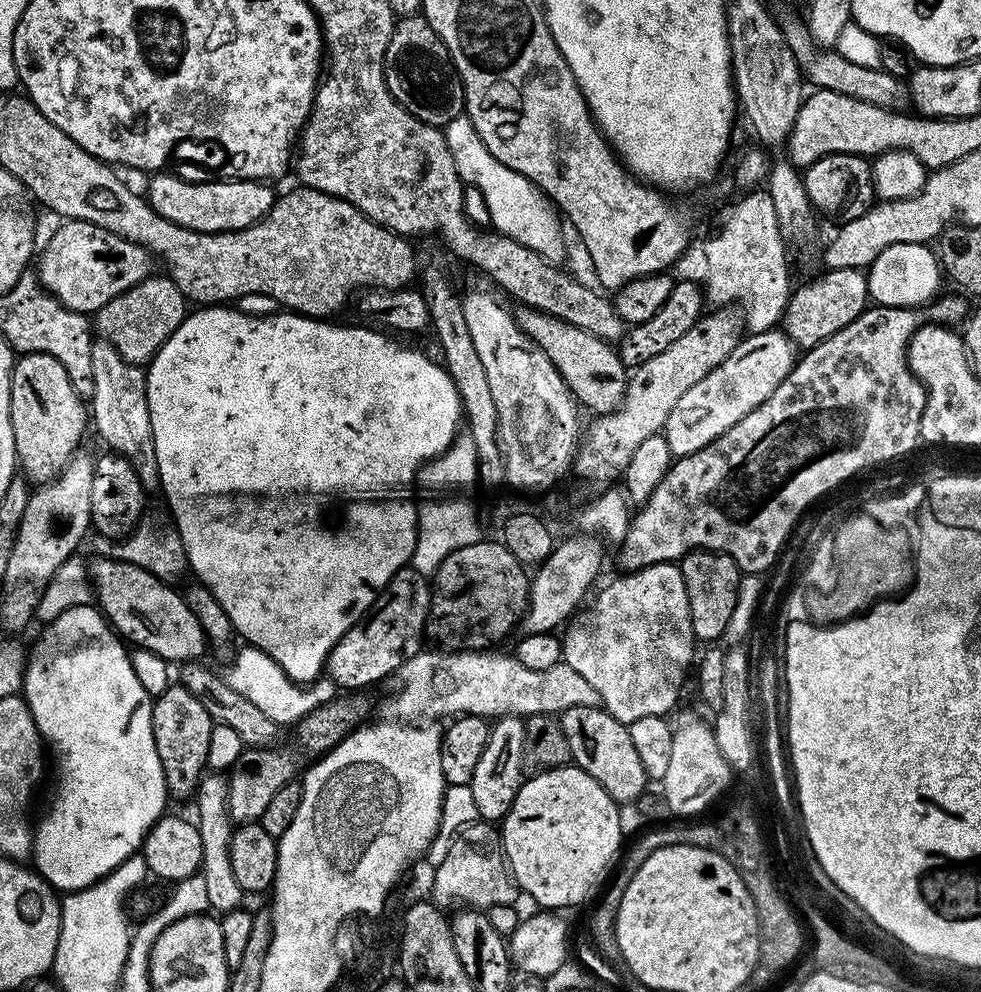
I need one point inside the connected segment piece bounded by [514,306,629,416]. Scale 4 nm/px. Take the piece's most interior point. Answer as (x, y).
(591, 367)

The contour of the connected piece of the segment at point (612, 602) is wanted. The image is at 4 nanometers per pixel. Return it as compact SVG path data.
M679 563L646 566L641 572L621 577L617 584L608 584L597 594L585 616L577 615L567 625L568 633L562 636L562 660L598 690L605 710L618 722L629 725L638 722L638 718L669 715L688 676L688 667L691 669L697 659L698 641L690 622L690 598L686 598L686 582Z

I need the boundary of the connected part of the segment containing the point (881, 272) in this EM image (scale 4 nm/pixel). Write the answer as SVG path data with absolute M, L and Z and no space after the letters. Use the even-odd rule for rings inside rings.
M895 244L886 246L872 267L867 269L869 297L877 305L886 308L915 308L937 299L942 269L935 251L928 244ZM937 291L937 292L936 292Z

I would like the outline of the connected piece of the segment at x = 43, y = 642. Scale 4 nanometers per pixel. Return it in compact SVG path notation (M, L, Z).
M91 603L79 604L73 608L67 608L62 614L58 614L58 618L47 621L43 625L44 633L36 640L36 645L31 645L30 651L28 652L28 665L24 671L24 686L22 689L22 699L25 704L28 705L30 714L34 718L34 722L38 726L40 731L40 739L44 741L47 751L56 759L56 793L52 796L52 805L48 808L48 813L41 818L40 824L35 825L34 835L32 837L32 851L30 853L31 859L34 861L36 859L36 864L34 863L35 871L39 872L49 884L52 885L53 889L59 890L61 893L67 894L70 892L78 892L81 888L89 888L92 884L97 884L97 882L102 879L106 874L110 874L110 870L114 870L114 866L118 866L122 862L126 862L126 858L137 855L141 851L146 834L150 829L155 826L156 821L160 819L161 816L165 815L166 808L164 808L164 803L170 800L168 795L168 787L164 781L164 775L162 774L162 762L158 762L158 750L154 746L154 734L152 733L152 701L153 697L146 694L146 690L142 690L142 682L138 682L138 674L134 674L134 666L132 665L132 658L129 649L126 647L125 641L121 639L119 635L114 631L111 624L108 623L103 611L99 607L93 606Z

